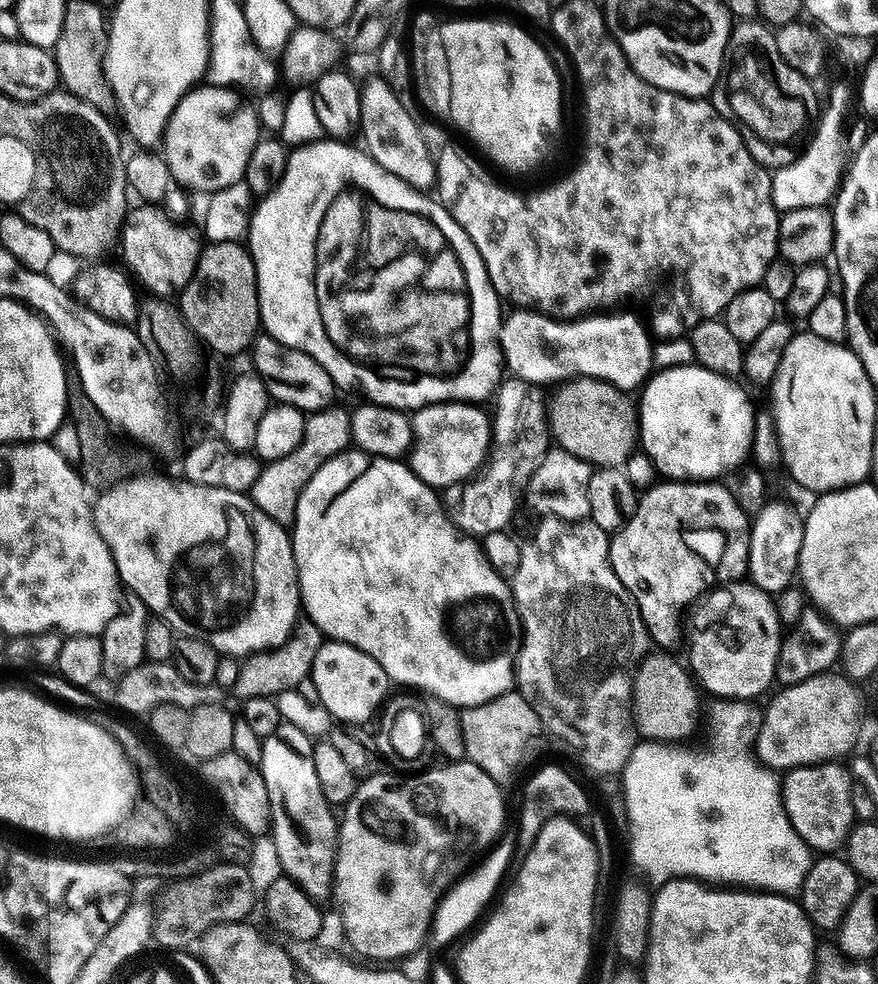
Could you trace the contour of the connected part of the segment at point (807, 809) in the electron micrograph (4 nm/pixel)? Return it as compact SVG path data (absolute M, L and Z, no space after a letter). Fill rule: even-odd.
M840 762L808 764L805 768L791 769L782 780L785 812L794 830L810 849L820 854L835 853L847 841L856 820L852 805L854 780L842 765Z

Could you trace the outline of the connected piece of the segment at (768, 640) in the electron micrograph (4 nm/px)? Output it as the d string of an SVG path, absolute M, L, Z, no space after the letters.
M733 582L731 584L717 586L711 589L711 591L709 591L707 595L705 595L703 599L695 605L694 611L691 615L692 614L692 666L690 665L690 668L702 688L704 686L708 691L714 692L716 694L714 696L718 698L752 702L757 699L755 696L762 695L763 692L771 686L771 684L774 684L774 677L776 675L776 659L780 653L780 642L782 639L782 625L780 622L780 616L776 612L775 599L773 599L769 593L763 592L751 582Z

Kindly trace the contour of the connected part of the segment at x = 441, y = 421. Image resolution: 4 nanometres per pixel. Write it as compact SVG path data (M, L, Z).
M449 402L415 409L410 416L412 473L437 490L448 488L451 484L463 485L469 478L475 477L487 461L494 440L489 413L487 416L480 408L483 407L472 402Z

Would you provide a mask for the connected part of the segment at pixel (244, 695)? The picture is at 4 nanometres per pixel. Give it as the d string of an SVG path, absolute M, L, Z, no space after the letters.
M307 618L297 621L296 626L292 630L292 635L288 637L288 642L278 648L253 653L241 663L238 682L235 683L232 689L233 695L237 695L240 700L245 700L250 697L274 698L288 690L297 689L301 681L311 675L314 658L317 657L317 652L323 643L324 635L315 623Z

